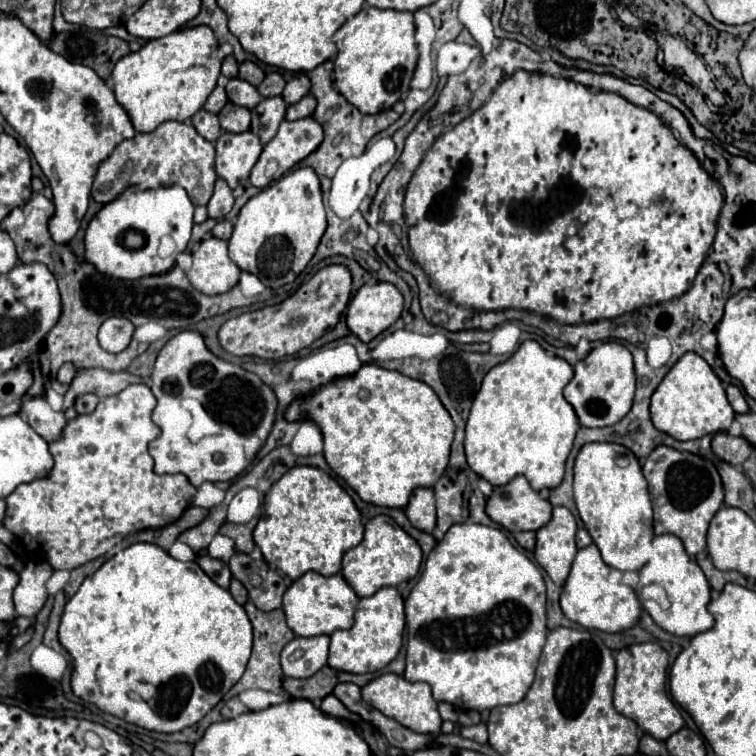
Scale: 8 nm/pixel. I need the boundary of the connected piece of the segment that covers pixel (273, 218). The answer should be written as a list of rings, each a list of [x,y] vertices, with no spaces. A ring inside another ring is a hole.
[[[300,167],[254,195],[238,215],[234,233],[228,241],[230,259],[248,273],[254,273],[266,287],[292,283],[308,265],[320,237],[327,228],[326,211],[318,175],[310,167]]]

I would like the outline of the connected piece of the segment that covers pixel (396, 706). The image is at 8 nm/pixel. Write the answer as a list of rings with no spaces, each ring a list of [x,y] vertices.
[[[384,673],[384,675],[372,679],[368,685],[362,687],[362,699],[368,705],[372,705],[374,709],[382,711],[384,715],[396,719],[398,723],[402,723],[404,727],[408,727],[408,729],[412,729],[416,733],[432,733],[432,735],[436,735],[440,731],[442,719],[438,715],[432,691],[430,691],[428,683],[424,683],[424,681],[410,683],[402,675]]]

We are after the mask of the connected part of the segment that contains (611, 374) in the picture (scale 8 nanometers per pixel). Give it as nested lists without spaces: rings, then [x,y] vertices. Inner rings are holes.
[[[604,341],[592,349],[586,359],[574,365],[574,377],[564,387],[564,397],[574,407],[582,427],[608,427],[618,423],[630,411],[634,389],[636,377],[632,353],[616,341]]]

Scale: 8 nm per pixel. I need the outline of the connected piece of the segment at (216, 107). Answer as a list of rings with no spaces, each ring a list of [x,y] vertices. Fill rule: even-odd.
[[[218,85],[218,87],[210,93],[210,97],[206,99],[204,109],[206,109],[206,111],[212,111],[212,113],[218,113],[218,111],[226,105],[226,101],[228,101],[226,91],[224,91],[224,87],[220,87],[220,85]]]

